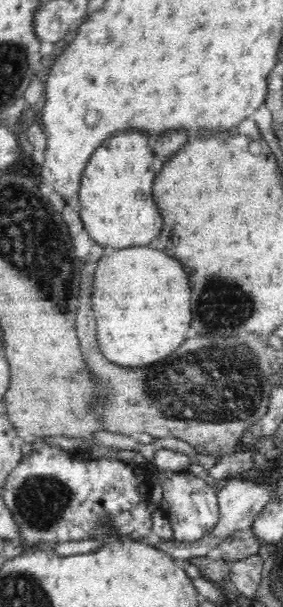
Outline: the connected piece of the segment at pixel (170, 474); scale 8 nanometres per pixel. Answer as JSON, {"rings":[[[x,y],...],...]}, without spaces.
{"rings":[[[160,470],[159,484],[163,490],[163,500],[160,509],[170,520],[174,532],[174,539],[181,542],[195,542],[201,540],[220,519],[219,496],[215,487],[205,478],[195,476],[193,472],[185,470]]]}

